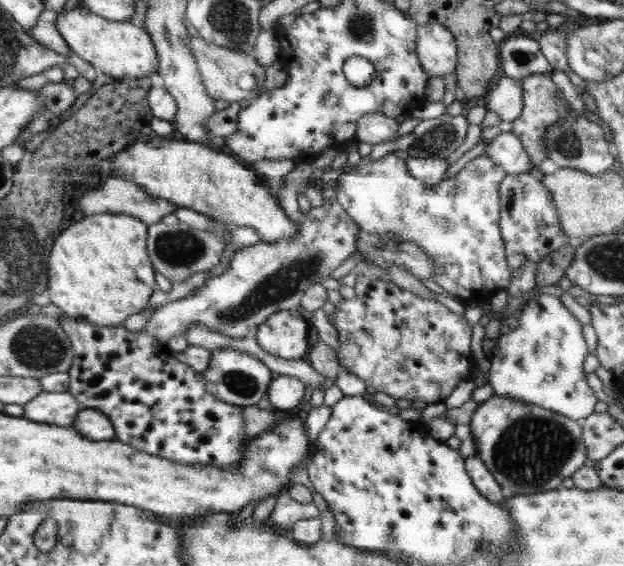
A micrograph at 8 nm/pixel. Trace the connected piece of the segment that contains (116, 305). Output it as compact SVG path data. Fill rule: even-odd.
M105 212L87 215L81 222L63 230L57 244L53 244L53 256L49 259L53 284L49 284L47 293L51 302L68 317L101 326L121 325L129 316L146 308L156 285L154 268L146 249L149 227L131 214Z

